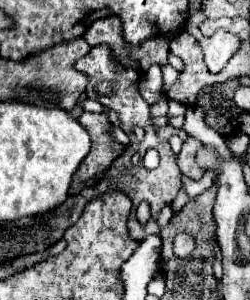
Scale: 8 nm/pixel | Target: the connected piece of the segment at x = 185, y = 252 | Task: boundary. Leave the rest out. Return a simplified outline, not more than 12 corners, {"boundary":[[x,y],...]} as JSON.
{"boundary":[[182,232],[174,238],[178,258],[192,256],[196,242],[192,234]]}

